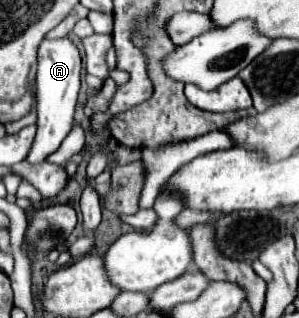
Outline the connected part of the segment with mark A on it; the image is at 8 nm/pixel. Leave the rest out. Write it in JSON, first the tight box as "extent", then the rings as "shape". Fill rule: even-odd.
{"extent":[26,38,80,164],"shape":[[[70,38],[44,40],[38,50],[38,132],[26,162],[38,164],[54,154],[74,126],[74,106],[80,90],[80,52]]]}

